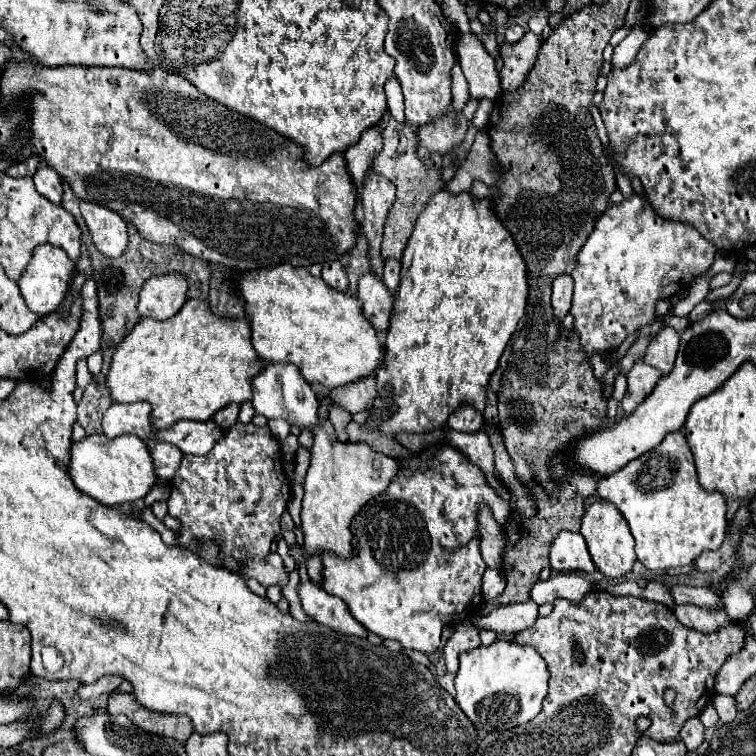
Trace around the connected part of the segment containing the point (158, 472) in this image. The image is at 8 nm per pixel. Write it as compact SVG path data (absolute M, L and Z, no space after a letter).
M157 442L151 448L151 458L153 458L153 466L155 466L155 476L159 480L171 480L173 474L177 472L179 464L181 464L181 450L165 444L165 442Z

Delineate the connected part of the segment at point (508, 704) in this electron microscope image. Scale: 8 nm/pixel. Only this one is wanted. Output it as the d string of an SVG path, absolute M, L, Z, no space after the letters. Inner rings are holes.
M495 640L491 646L479 646L459 656L461 666L455 676L455 702L477 728L479 736L503 732L533 720L547 696L549 670L541 654L531 646Z

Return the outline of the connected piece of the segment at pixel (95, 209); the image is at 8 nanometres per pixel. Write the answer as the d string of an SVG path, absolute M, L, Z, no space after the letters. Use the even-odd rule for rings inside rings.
M83 200L81 214L101 254L109 258L117 258L119 254L123 254L123 250L127 248L127 224L117 212Z

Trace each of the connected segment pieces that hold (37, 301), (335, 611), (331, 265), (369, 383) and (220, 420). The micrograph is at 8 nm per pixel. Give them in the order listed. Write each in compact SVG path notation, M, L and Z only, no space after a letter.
M51 244L37 246L31 262L27 264L27 270L23 272L23 278L19 278L19 282L17 282L27 306L33 312L37 312L39 316L57 310L57 306L61 304L61 300L67 292L67 284L71 280L73 270L75 270L75 262L71 262L71 258L63 250L59 250L57 246L51 246Z
M311 580L299 584L297 592L299 592L305 614L313 618L315 622L325 624L327 628L339 634L349 634L349 636L359 636L359 638L365 638L369 634L363 628L363 624L355 622L355 618L347 610L347 604L341 598L327 594L321 586L313 584Z
M333 260L333 262L325 262L323 264L323 274L321 278L335 290L345 292L349 288L349 278L345 272L345 266L341 260Z
M375 376L353 382L351 386L335 388L329 394L329 398L335 400L339 406L343 406L351 414L365 412L367 406L371 406L371 402L375 400Z
M229 404L225 408L221 408L211 420L221 426L221 428L231 428L235 422L237 422L237 414L239 414L239 404Z

